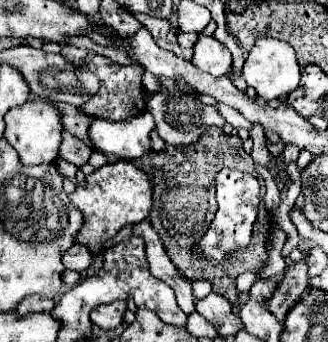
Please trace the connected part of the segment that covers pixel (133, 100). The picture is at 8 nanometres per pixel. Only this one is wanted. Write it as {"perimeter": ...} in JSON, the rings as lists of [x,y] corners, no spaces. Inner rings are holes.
{"perimeter":[[[65,44],[61,48],[61,56],[67,58],[71,64],[75,64],[75,68],[83,68],[83,70],[89,70],[93,72],[101,86],[99,86],[99,92],[95,96],[91,96],[83,106],[81,110],[89,116],[95,116],[95,118],[107,118],[107,120],[127,120],[127,118],[133,118],[133,116],[139,116],[147,110],[147,102],[145,102],[145,88],[141,84],[141,78],[143,78],[143,66],[135,66],[135,64],[129,64],[129,66],[121,66],[117,62],[111,62],[109,58],[105,56],[99,56],[99,54],[93,54],[91,50],[83,50],[83,48],[75,48],[75,46],[69,46]]]}

